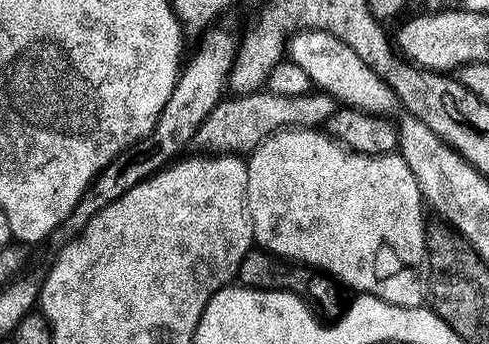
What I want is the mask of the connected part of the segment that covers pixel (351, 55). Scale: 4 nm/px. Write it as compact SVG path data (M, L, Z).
M301 30L296 31L287 42L287 54L290 61L299 65L303 72L307 73L310 83L318 90L331 95L342 105L355 107L356 110L366 110L368 114L392 115L393 109L398 109L399 99L394 90L389 87L384 79L380 78L376 72L363 60L359 60L351 48L347 47L338 37L332 36L329 32L322 30Z

